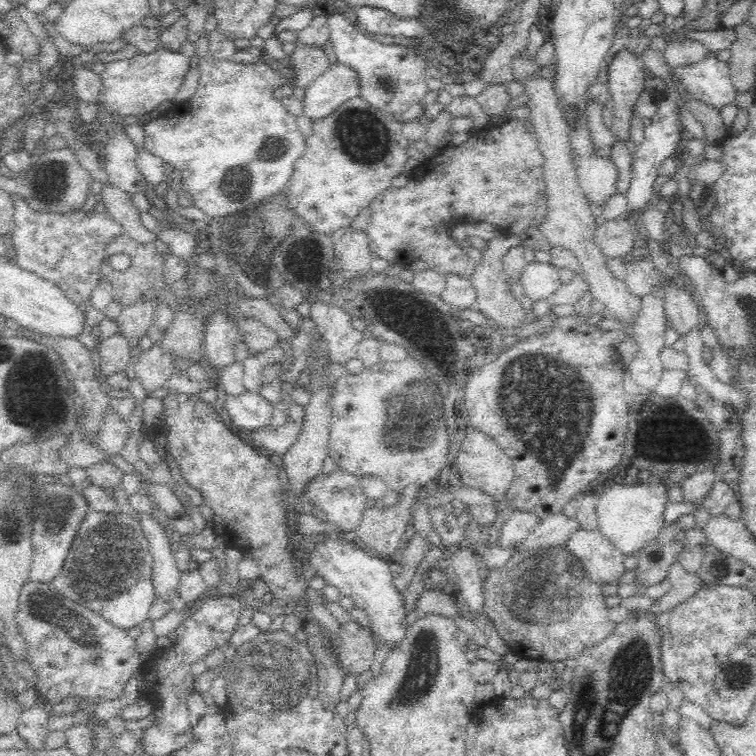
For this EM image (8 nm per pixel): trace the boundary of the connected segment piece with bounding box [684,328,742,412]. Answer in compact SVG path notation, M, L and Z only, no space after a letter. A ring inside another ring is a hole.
M696 328L694 332L690 332L686 338L686 354L690 356L690 370L688 370L688 378L696 378L702 386L706 386L706 390L710 392L712 398L720 398L722 402L726 402L730 406L730 410L736 412L736 408L742 406L742 394L732 390L730 384L720 382L714 372L710 370L710 366L702 360L704 358L704 342L702 342L702 332L700 328Z

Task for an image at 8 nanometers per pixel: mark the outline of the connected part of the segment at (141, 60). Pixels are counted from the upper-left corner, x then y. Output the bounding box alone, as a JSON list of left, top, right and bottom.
[100,48,190,116]

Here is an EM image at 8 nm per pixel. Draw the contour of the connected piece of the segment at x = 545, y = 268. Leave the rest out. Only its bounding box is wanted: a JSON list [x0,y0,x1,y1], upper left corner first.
[522,262,562,302]

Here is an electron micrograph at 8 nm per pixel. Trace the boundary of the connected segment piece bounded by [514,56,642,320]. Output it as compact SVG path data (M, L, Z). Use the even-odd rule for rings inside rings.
M524 56L514 62L514 74L516 82L524 82L526 90L530 94L530 110L532 110L532 124L538 134L538 146L542 148L544 154L544 180L546 180L546 204L548 204L548 214L542 222L542 234L548 236L548 242L554 246L560 246L562 250L568 248L572 254L578 258L580 268L582 268L582 278L590 284L590 292L594 300L606 304L606 312L614 312L618 318L628 320L632 314L638 310L642 298L634 296L626 290L624 282L614 278L612 272L608 270L608 260L600 252L600 248L594 242L594 230L596 218L592 216L588 196L584 196L582 186L578 182L578 166L572 150L572 132L568 122L562 118L562 112L558 108L556 92L554 92L554 82L544 80L536 76L540 72L540 66L536 62L528 62Z

